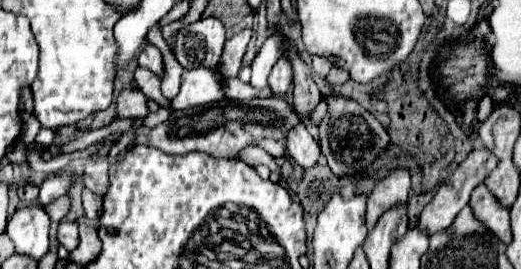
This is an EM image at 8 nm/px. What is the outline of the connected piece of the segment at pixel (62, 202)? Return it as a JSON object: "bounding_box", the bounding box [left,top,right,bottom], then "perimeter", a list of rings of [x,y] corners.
{"bounding_box":[45,194,71,230],"perimeter":[[[65,194],[65,196],[59,196],[57,200],[53,200],[51,204],[45,206],[45,212],[47,212],[49,218],[51,218],[51,226],[53,226],[53,230],[57,228],[59,220],[69,212],[69,208],[71,208],[71,198],[69,198],[67,194]]]}

